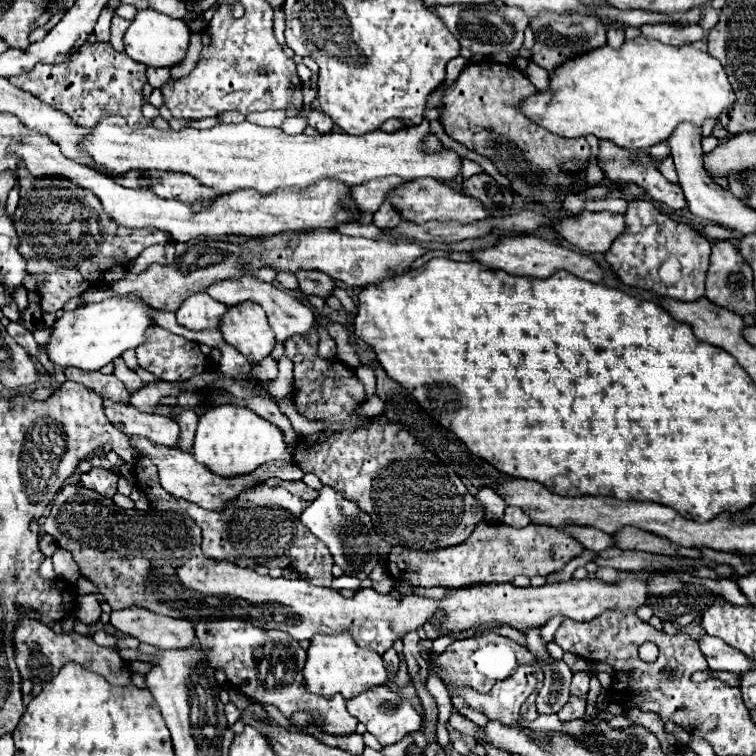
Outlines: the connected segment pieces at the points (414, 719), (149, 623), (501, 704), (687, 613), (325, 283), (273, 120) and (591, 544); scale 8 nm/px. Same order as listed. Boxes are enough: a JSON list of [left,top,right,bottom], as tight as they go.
[[346,685,422,747],[110,607,194,649],[448,665,536,725],[648,571,750,625],[296,271,336,299],[246,111,284,127],[564,527,614,551]]

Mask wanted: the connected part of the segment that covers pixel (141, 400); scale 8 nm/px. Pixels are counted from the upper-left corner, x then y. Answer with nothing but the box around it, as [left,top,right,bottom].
[130,381,178,413]

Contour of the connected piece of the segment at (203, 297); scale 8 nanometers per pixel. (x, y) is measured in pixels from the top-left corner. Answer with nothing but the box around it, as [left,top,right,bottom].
[176,293,228,331]

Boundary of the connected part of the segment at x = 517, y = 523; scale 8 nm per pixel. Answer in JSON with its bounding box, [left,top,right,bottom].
[502,507,530,529]

